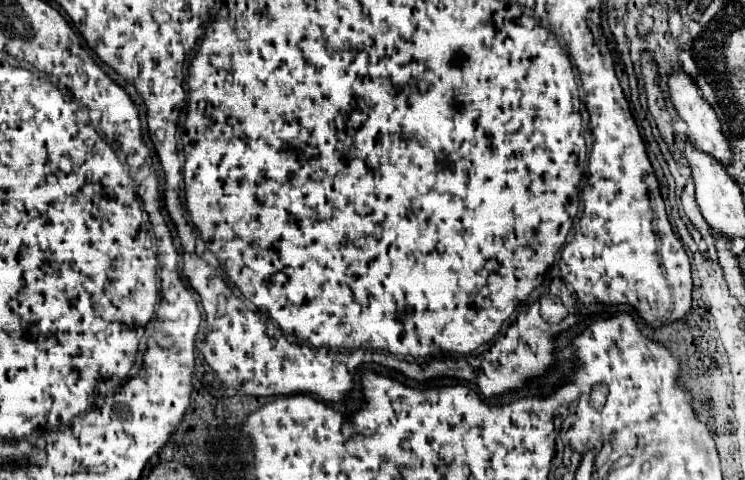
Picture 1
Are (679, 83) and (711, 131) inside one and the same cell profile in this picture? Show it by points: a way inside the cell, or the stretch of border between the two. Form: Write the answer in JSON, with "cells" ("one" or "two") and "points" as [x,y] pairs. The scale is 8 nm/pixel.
{"cells":"one","points":[[690,116],[706,131]]}

